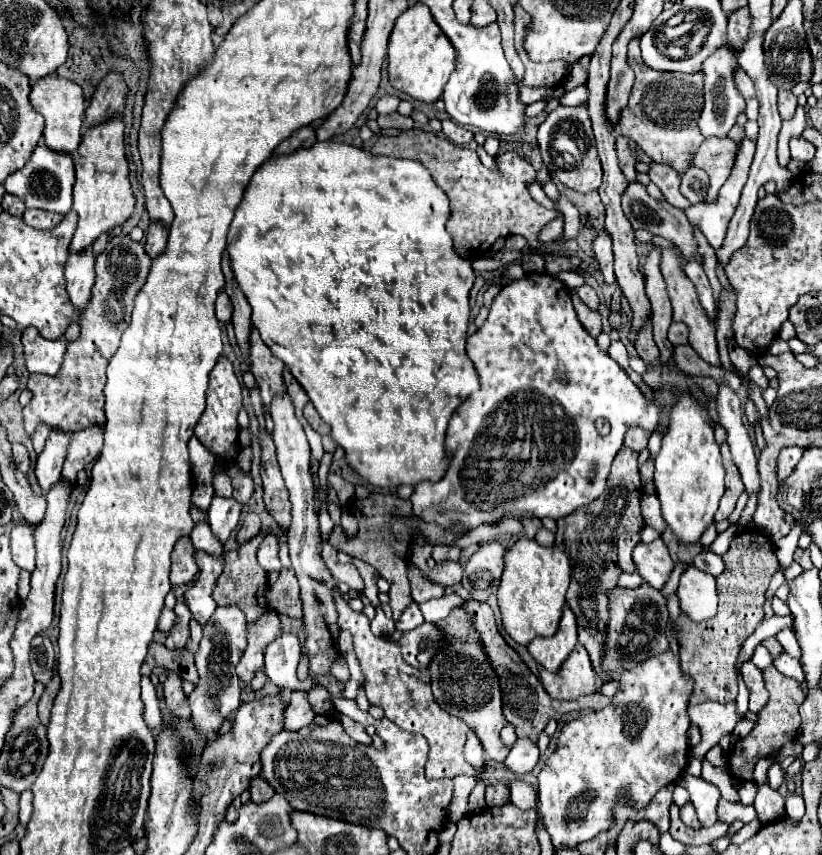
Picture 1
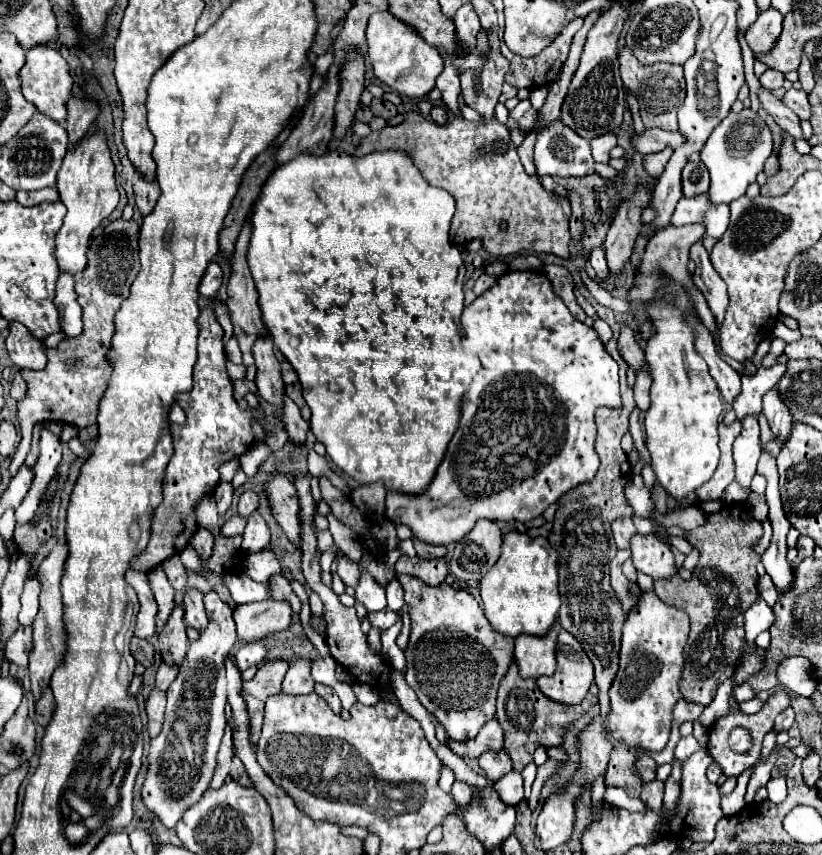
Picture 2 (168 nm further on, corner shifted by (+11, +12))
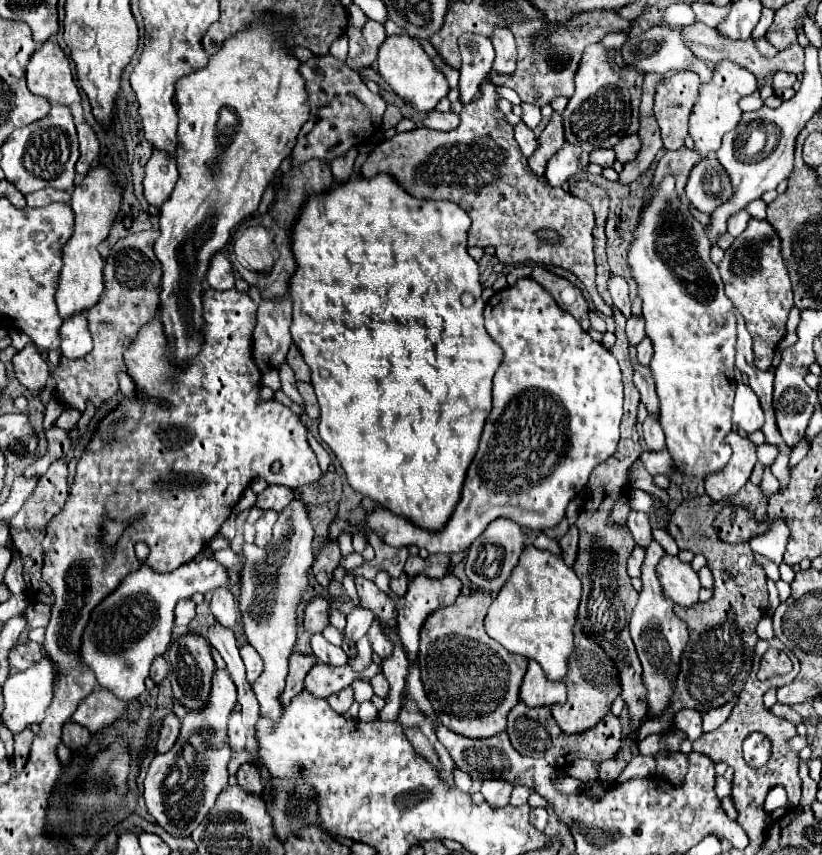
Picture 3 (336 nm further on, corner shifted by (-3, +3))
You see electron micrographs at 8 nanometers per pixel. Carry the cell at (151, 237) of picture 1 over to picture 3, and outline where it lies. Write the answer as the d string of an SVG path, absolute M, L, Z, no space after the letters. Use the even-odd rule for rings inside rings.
M154 151L146 165L146 177L144 177L146 201L154 207L162 207L170 197L170 193L174 191L176 179L178 179L176 159L168 157L162 151Z

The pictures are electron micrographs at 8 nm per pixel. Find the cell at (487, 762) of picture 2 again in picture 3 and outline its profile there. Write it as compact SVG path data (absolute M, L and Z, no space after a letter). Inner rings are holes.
M490 779L482 783L480 793L484 795L484 799L494 805L494 807L506 807L510 803L510 793L512 793L514 785L510 785L510 781L498 781L498 779Z

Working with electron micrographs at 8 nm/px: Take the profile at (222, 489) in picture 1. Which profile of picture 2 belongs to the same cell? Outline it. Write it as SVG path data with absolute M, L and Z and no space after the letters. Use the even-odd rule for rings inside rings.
M230 460L230 462L224 462L222 466L220 466L220 478L222 480L226 480L226 482L230 482L232 478L234 478L234 474L236 474L236 470L240 468L240 462L238 460Z

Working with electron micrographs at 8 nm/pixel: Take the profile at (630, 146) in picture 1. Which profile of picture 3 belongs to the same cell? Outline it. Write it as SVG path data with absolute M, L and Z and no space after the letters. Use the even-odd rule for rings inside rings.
M598 149L594 153L590 153L590 161L598 163L600 167L612 167L614 159L614 149Z

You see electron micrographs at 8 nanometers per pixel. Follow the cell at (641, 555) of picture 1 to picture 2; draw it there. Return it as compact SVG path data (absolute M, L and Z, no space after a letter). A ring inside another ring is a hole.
M636 534L632 538L632 562L636 570L656 578L672 578L678 574L678 568L674 564L674 554L668 544L656 540L652 534L640 536Z

